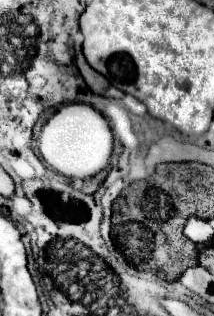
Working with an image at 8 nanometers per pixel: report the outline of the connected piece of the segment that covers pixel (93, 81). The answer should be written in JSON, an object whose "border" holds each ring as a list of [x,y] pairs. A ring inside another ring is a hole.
{"border":[[[76,41],[76,43],[74,43],[74,51],[76,51],[76,55],[74,55],[76,65],[78,65],[80,75],[84,77],[84,81],[86,81],[86,85],[88,85],[88,89],[90,89],[90,91],[94,91],[94,93],[98,93],[98,95],[104,95],[104,91],[110,87],[108,79],[104,79],[104,75],[100,75],[98,71],[94,71],[94,69],[86,63],[86,59],[84,59],[82,51],[80,51],[80,41]]]}

